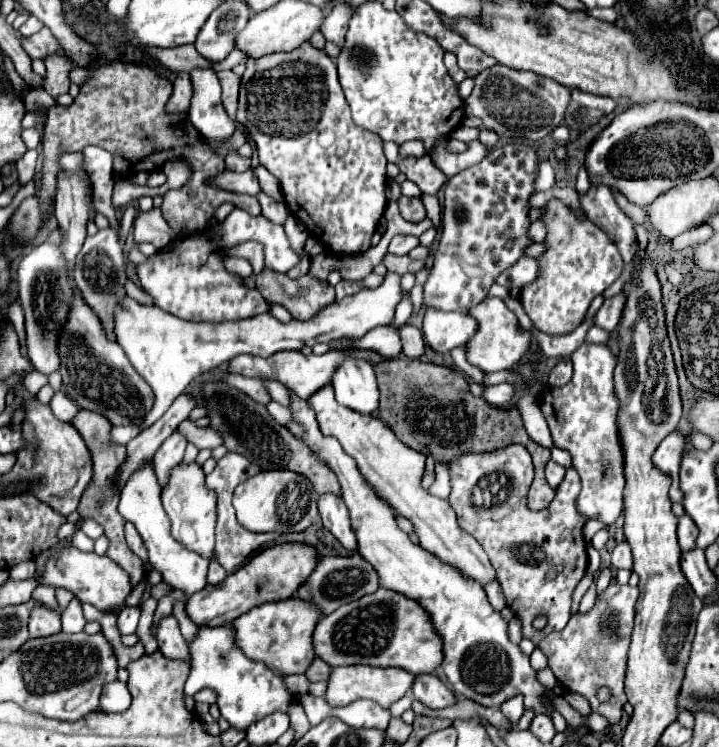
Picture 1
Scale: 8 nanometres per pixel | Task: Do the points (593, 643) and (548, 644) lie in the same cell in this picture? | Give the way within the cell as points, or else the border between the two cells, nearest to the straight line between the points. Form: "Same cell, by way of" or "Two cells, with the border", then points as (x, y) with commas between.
Same cell, by way of (578, 647)

